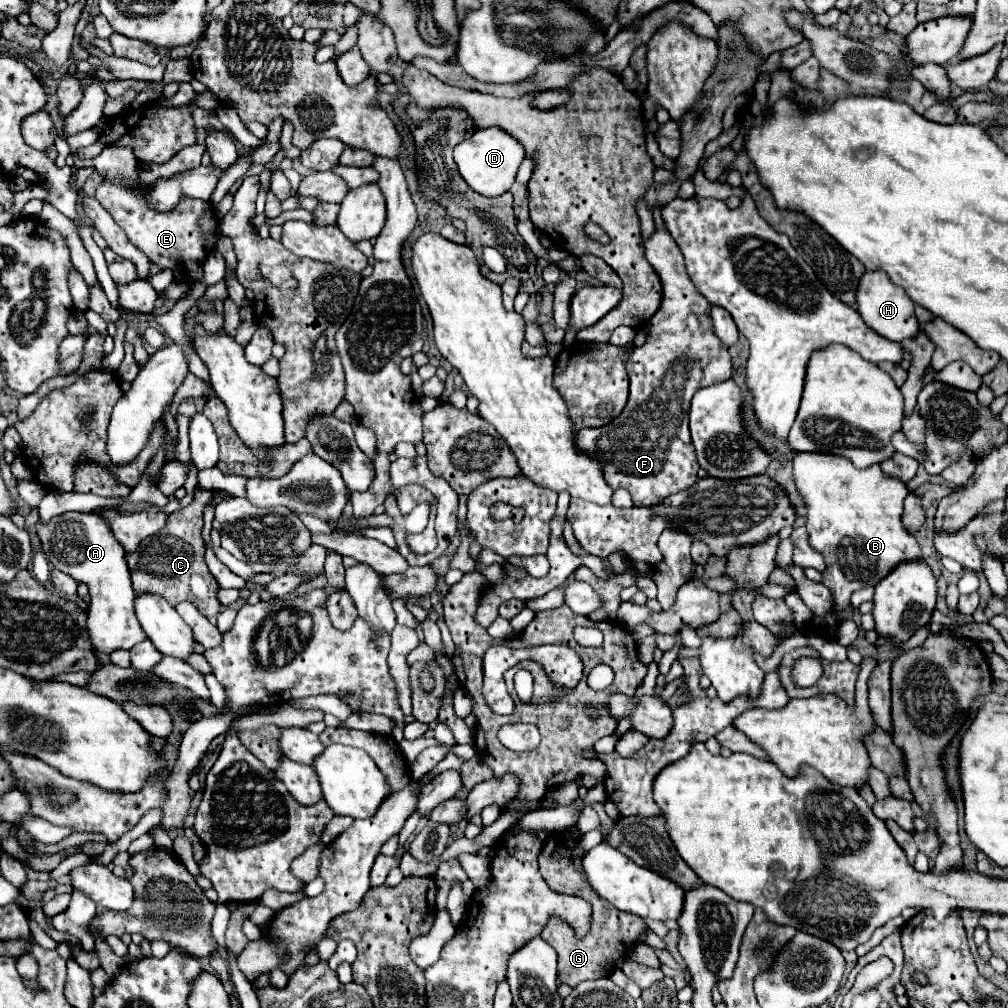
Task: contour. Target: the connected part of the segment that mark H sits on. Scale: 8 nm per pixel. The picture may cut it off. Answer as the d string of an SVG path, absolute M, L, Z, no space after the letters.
M866 270L864 272L864 276L860 278L860 286L856 290L856 304L858 304L856 310L860 312L862 320L874 332L882 334L884 338L902 342L906 338L916 336L920 330L920 324L914 316L914 302L908 298L908 294L904 294L904 290L900 290L896 284L892 284L888 274L884 276L882 270Z

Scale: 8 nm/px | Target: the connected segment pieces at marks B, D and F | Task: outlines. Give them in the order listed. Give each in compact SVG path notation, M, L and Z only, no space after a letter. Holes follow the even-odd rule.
M800 452L794 456L794 478L796 478L796 488L808 508L806 530L810 534L810 546L818 550L826 560L826 586L832 590L840 588L840 592L832 592L836 610L844 610L844 606L850 606L850 594L854 590L876 586L902 562L922 560L920 544L902 524L902 510L904 510L904 498L908 496L908 486L896 478L884 476L880 466L858 470L848 458L842 456ZM840 542L842 542L842 568L838 562Z
M492 126L484 130L476 130L468 140L460 142L454 148L454 162L458 166L458 172L468 182L472 190L484 196L500 196L510 190L510 186L516 180L516 172L524 160L524 146L512 138L508 132Z
M656 228L654 234L644 242L644 248L646 248L648 262L654 266L654 270L662 280L662 288L664 288L662 306L650 320L650 334L646 344L640 348L634 348L626 362L626 370L630 376L630 396L628 396L626 408L618 418L614 418L610 424L602 428L580 430L580 434L576 436L576 446L586 454L592 454L604 464L606 482L614 490L626 488L632 494L634 506L656 506L664 498L690 488L698 480L696 472L700 466L696 462L696 454L694 454L694 446L688 430L690 400L694 392L700 388L730 380L732 362L730 362L730 354L726 352L726 346L712 332L710 302L696 290L696 286L692 286L692 280L684 270L684 256L680 254L680 248L676 246L668 230Z

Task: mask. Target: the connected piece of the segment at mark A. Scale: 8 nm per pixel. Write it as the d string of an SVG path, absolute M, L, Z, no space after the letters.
M68 512L52 518L48 524L38 524L38 536L42 550L50 558L50 564L64 574L84 582L90 590L88 634L92 638L94 654L112 654L114 650L130 650L146 638L134 608L130 608L130 596L134 596L130 584L130 572L126 566L126 552L116 542L110 526L98 514Z

